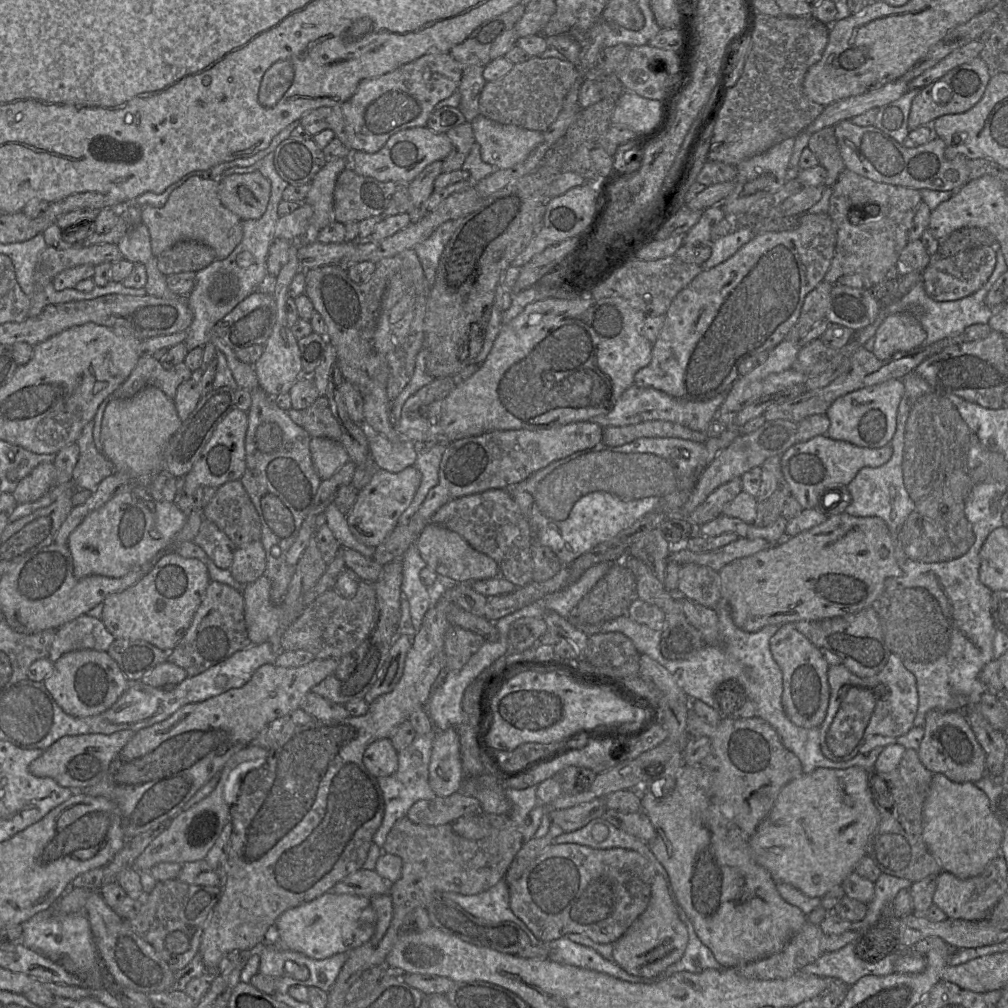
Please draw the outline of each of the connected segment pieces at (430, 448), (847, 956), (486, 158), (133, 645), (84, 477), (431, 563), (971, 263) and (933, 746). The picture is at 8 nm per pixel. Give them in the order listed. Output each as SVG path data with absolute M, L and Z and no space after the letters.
M441 444L419 446L414 467L422 475L421 483L411 504L399 517L398 525L408 524L410 517L414 516L418 511L430 489L437 485L439 481L440 462L446 446Z
M852 941L837 951L823 953L816 961L804 966L801 975L817 975L838 978L848 986L866 975L886 976L892 973L890 960L899 954L899 949L877 962L867 962L855 953L856 941Z
M478 115L470 124L475 141L480 145L482 160L496 169L508 169L523 162L530 152L543 142L543 132L503 125L482 115Z
M115 639L107 651L129 681L140 681L158 664L168 661L169 652L143 640L129 639Z
M93 420L82 429L76 442L79 458L72 474L76 489L86 489L90 492L93 492L103 479L116 472L113 463L96 449L93 429Z
M429 523L420 533L415 542L427 567L439 576L450 578L456 582L474 582L497 577L500 569L495 560L475 550L459 534L440 525Z
M984 246L957 253L950 257L933 256L922 272L925 293L937 302L956 301L970 296L982 288L996 265L997 247Z
M963 711L926 714L924 735L917 750L924 767L932 774L943 774L955 783L976 782L986 775L986 755Z

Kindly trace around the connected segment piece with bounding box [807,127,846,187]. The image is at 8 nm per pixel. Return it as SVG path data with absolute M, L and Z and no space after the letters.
M826 127L813 133L807 147L816 155L819 164L827 171L824 185L832 187L846 168L839 151L834 127Z

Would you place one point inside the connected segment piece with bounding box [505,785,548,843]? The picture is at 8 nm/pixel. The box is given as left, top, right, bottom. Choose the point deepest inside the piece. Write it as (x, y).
(525, 811)

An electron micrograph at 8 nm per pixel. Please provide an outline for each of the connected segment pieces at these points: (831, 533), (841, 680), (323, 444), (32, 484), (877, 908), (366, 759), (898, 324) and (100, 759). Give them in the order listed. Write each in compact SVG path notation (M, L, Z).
M847 512L827 519L794 537L725 565L720 571L721 597L731 610L734 624L743 631L757 632L767 625L846 616L875 606L885 591L885 580L903 575L895 560L895 547L886 522L878 516L853 516Z
M891 653L885 667L875 676L859 678L843 664L828 669L830 699L826 717L819 727L823 755L834 761L851 760L865 741L875 735L898 738L914 726L918 709L915 676L905 668L903 660Z
M312 437L310 451L315 471L322 481L331 478L350 461L348 453L339 441Z
M51 462L37 465L20 480L12 493L18 504L34 502L43 497L56 483L56 469Z
M881 873L874 882L874 896L867 904L867 913L862 924L868 924L868 930L884 915L884 911L891 908L891 903L897 893L903 888L910 888L913 883L907 879Z
M389 737L371 743L363 755L363 763L375 777L387 777L398 769L398 754Z
M910 312L888 316L875 333L873 354L879 360L888 360L894 353L920 347L926 332L919 320Z
M121 730L113 734L82 734L65 736L30 764L30 772L37 777L48 777L62 787L82 791L99 782L108 771L111 762L134 737L135 731Z

